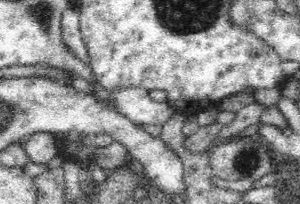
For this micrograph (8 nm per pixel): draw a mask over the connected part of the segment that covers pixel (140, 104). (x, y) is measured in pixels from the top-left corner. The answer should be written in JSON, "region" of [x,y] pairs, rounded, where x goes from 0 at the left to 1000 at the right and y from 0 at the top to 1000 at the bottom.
{"region":[[[420,426],[420,436],[360,451],[383,495],[383,534],[437,598],[470,603],[473,618],[540,618],[587,549],[553,500],[500,485],[497,446],[470,426]]]}

